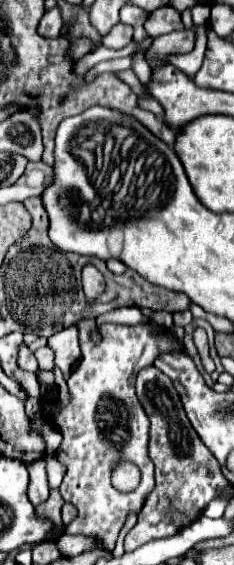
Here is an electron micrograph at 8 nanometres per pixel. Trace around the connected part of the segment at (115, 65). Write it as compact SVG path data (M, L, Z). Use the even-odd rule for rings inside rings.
M126 57L126 59L112 59L112 61L102 61L102 63L98 63L96 67L92 67L88 73L86 73L86 79L84 81L94 81L96 79L96 75L102 75L102 73L106 73L106 71L112 71L112 73L116 73L116 71L124 71L124 69L132 69L132 57Z

